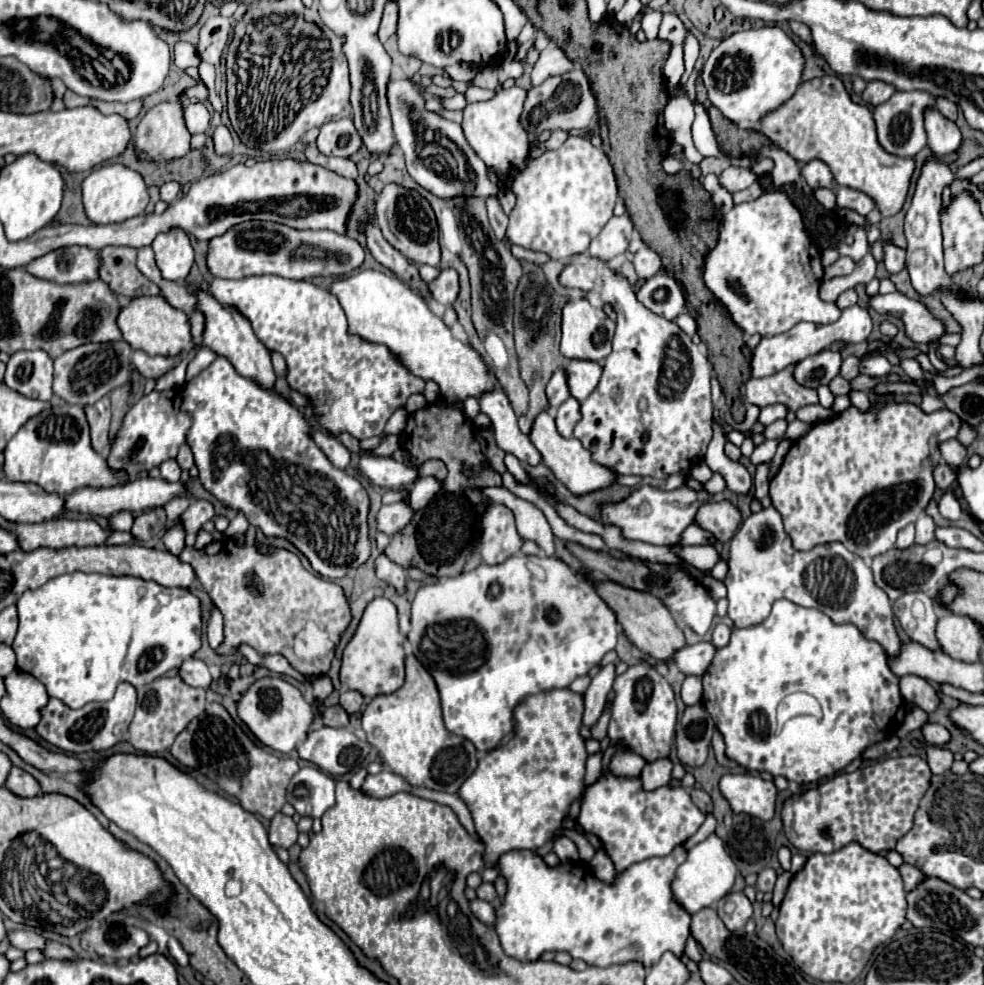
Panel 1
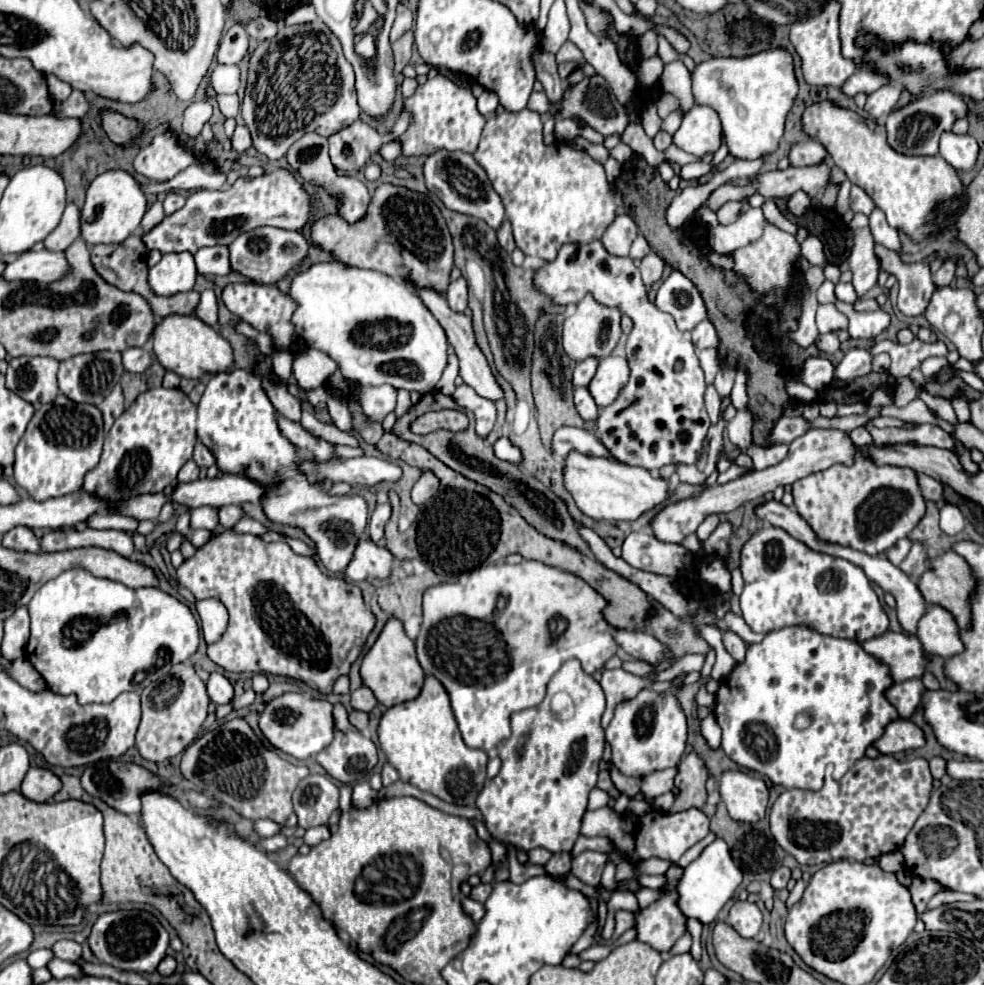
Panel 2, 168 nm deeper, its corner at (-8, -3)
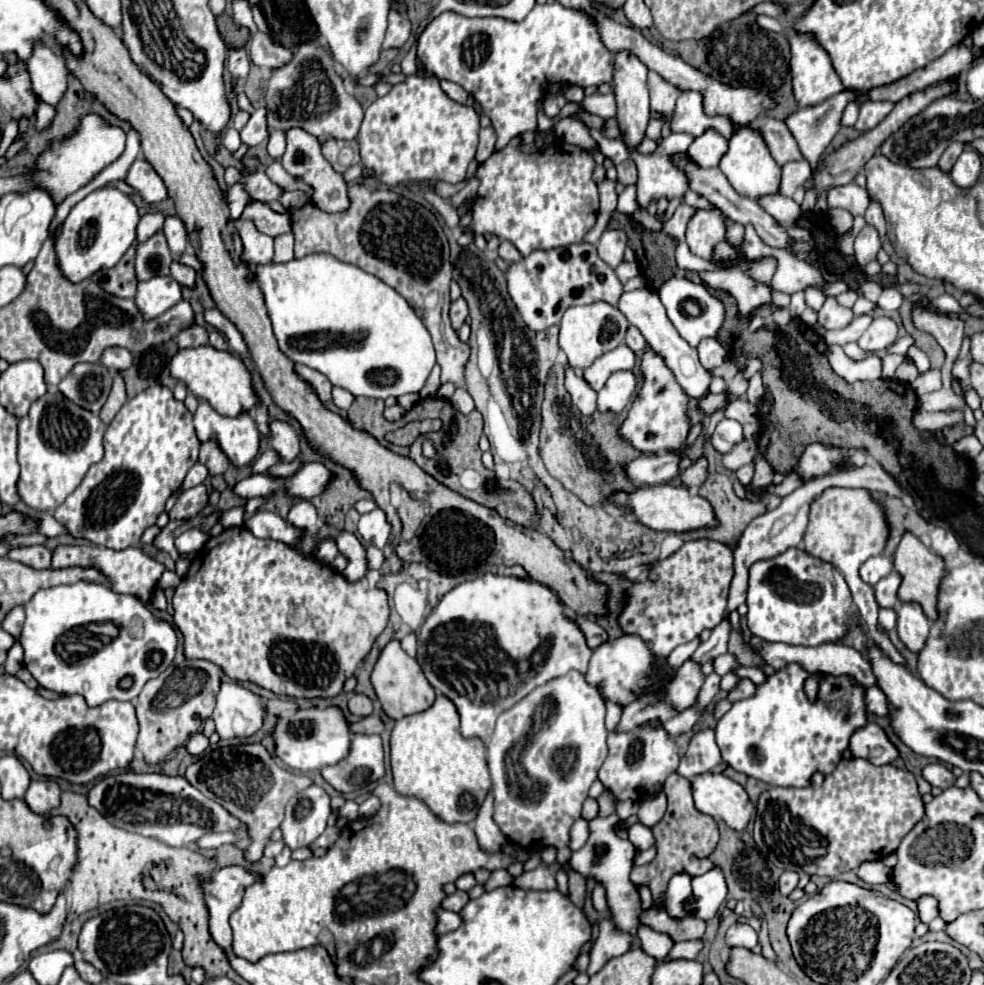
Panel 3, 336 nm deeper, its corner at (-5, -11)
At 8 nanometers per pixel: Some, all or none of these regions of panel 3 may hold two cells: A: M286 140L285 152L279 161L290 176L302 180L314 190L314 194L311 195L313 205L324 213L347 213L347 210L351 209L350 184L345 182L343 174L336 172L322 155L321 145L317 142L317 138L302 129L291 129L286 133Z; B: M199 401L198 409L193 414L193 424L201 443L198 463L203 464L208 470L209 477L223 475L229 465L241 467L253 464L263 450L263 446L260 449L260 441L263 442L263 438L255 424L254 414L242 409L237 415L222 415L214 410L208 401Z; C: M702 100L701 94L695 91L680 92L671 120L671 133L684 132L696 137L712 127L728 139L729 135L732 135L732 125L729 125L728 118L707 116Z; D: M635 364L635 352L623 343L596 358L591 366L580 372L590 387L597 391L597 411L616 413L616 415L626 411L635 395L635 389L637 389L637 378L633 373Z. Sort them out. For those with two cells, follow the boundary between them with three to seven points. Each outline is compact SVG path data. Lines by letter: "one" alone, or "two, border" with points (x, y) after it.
A: one
B: two, border (201, 443), (206, 440), (214, 441), (227, 457), (230, 464)
C: one
D: two, border (632, 371), (629, 369), (614, 371), (603, 383), (599, 391)

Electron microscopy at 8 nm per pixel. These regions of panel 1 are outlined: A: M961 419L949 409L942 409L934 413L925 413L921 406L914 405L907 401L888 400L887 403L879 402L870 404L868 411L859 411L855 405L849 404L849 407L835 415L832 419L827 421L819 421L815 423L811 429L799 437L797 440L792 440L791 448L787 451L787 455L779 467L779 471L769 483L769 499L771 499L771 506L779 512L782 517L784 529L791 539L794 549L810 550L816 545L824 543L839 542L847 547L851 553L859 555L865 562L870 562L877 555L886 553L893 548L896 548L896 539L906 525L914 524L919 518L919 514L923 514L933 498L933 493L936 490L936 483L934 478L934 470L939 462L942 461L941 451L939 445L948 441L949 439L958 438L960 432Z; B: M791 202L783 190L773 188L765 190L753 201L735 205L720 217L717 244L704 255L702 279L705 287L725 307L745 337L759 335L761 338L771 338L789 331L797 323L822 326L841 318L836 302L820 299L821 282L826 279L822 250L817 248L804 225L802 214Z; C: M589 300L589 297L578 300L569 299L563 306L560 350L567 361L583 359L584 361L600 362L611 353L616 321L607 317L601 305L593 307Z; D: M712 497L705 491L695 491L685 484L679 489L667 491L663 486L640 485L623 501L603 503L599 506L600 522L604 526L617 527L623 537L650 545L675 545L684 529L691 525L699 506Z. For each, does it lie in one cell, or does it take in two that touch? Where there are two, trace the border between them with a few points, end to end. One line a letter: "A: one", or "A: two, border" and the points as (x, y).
A: one
B: one
C: one
D: one

